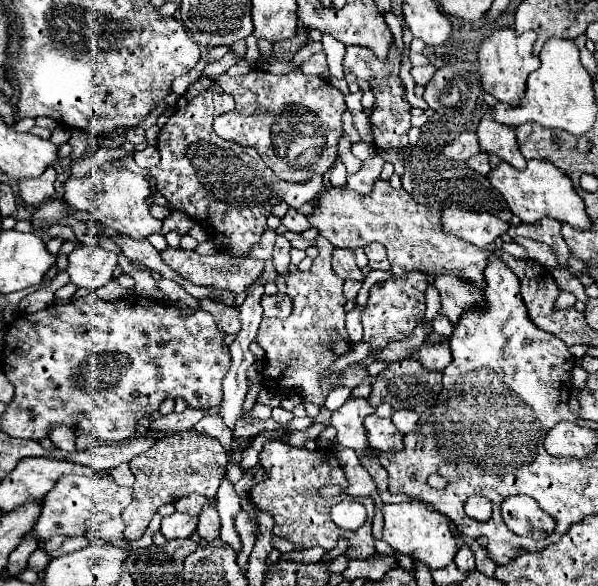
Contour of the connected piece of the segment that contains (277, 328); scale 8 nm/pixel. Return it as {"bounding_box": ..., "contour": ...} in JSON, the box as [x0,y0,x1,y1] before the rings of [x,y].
{"bounding_box":[256,236,350,406],"contour":[[[322,236],[316,238],[316,246],[320,254],[314,258],[310,270],[296,274],[288,272],[288,298],[294,304],[292,314],[286,320],[264,318],[256,342],[266,352],[262,384],[272,394],[298,390],[304,402],[322,406],[332,386],[328,386],[328,378],[320,380],[320,372],[326,370],[336,358],[350,352],[350,342],[344,328],[346,298],[342,294],[342,278],[334,274],[330,264],[334,246],[330,246],[330,242]]]}

